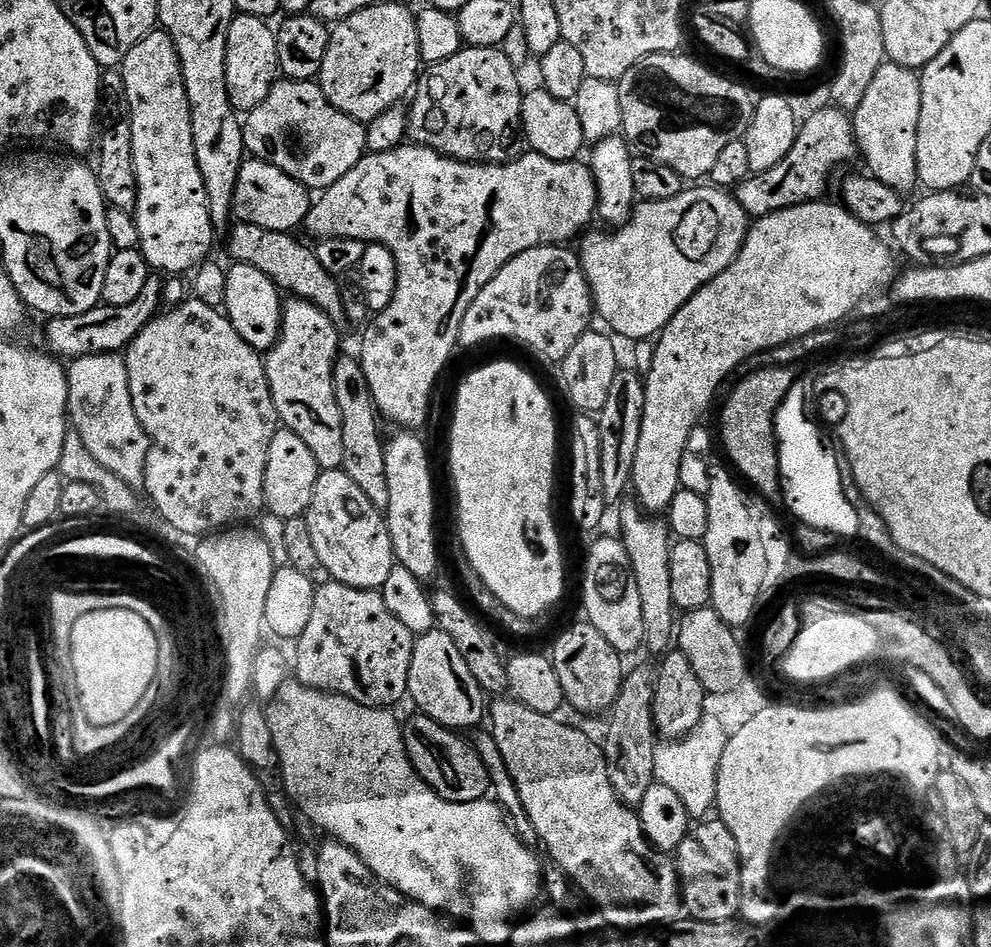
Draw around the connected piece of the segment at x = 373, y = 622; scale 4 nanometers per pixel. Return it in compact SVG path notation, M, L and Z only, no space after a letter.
M331 580L330 583L317 587L314 594L314 611L310 614L310 622L306 625L306 630L302 630L300 639L295 641L296 658L294 654L294 676L299 683L305 684L307 688L313 688L319 692L330 692L337 696L345 696L362 706L391 709L393 706L396 706L392 704L396 704L400 699L405 699L408 696L410 658L414 654L415 645L416 637L413 636L410 630L406 630L406 626L402 626L402 622L398 622L398 618L394 618L394 614L390 614L390 609L386 606L386 602L379 590L374 588L355 588L354 586L339 584L337 580Z

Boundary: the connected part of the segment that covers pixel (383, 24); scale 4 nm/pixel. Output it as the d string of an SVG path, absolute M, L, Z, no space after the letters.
M377 2L366 10L350 14L350 18L339 21L331 29L318 83L322 94L326 94L330 106L342 110L342 114L367 126L374 118L378 118L378 114L386 114L386 110L397 107L401 103L400 99L404 95L407 97L415 89L421 75L422 61L418 46L416 12L404 4Z

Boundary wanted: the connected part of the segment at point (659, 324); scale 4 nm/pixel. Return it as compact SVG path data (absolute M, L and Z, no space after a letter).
M704 186L685 187L678 198L637 203L632 217L615 230L608 231L612 233L589 231L579 241L580 265L584 267L592 291L595 311L599 319L601 316L628 342L659 337L674 314L678 314L678 310L682 310L690 298L694 298L698 289L731 266L742 250L750 227L750 217L746 210L742 210L731 191L715 186L700 187Z

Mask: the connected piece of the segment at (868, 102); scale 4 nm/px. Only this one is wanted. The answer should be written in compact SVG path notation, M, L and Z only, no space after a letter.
M885 62L874 74L874 82L870 82L870 90L866 90L866 98L862 98L862 106L852 116L852 129L856 135L856 146L859 155L868 163L867 171L878 182L890 186L896 192L908 194L912 187L917 187L916 151L918 150L918 118L922 110L922 90L919 75L911 68Z

